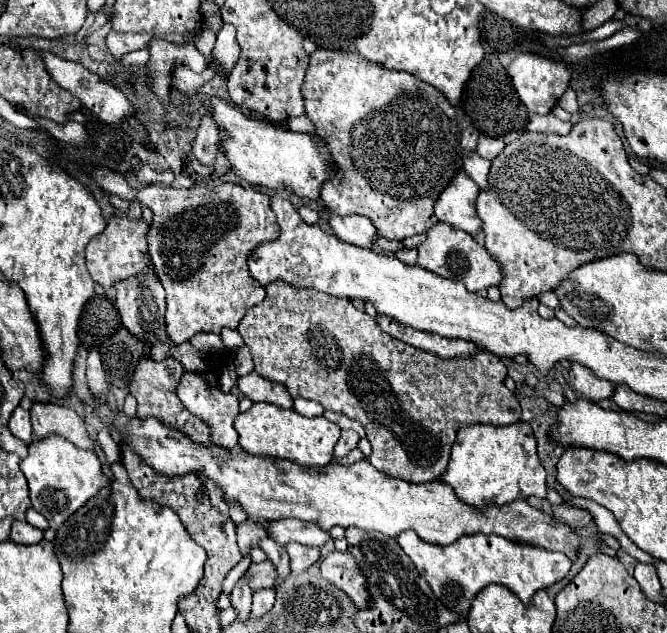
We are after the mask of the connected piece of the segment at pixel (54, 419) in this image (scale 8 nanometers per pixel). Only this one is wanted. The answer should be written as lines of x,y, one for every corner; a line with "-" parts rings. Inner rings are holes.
36,402
30,408
32,416
32,430
42,440
50,434
58,434
68,438
74,446
84,450
94,450
94,440
86,432
84,420
68,406
58,404
40,404

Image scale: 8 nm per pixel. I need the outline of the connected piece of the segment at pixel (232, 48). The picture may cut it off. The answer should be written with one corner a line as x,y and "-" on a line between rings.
224,24
220,28
214,52
216,52
220,66
228,68
228,72
230,72
232,66
236,64
236,60
238,60
238,54
240,54
240,44
236,40
236,28
232,24

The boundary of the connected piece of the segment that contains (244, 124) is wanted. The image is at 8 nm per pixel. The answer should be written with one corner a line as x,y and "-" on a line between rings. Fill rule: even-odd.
204,96
202,104
206,114
218,126
220,148
230,162
234,174
248,184
260,184
276,190
288,190
306,200
318,200
320,188
334,174
332,158
322,142
316,142
310,134
294,134
286,128
278,128
270,122
250,120
236,106
218,96

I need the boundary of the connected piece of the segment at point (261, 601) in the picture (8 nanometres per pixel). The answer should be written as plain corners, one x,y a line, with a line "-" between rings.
260,588
260,590
256,590
250,614
252,616
262,616
268,610
272,610
272,606
274,606
274,594
276,594
274,588

